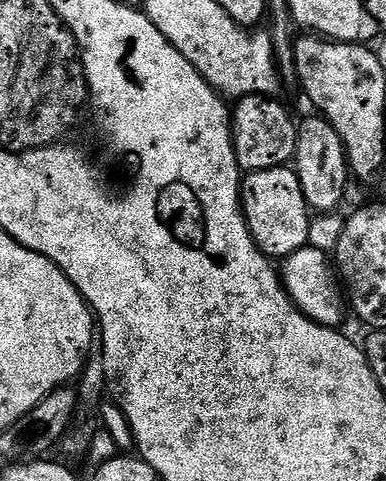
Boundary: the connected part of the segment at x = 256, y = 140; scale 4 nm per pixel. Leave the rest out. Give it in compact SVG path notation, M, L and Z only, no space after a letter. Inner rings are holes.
M247 95L236 100L231 111L233 149L242 172L266 171L286 166L297 153L298 124L281 103L263 95Z

